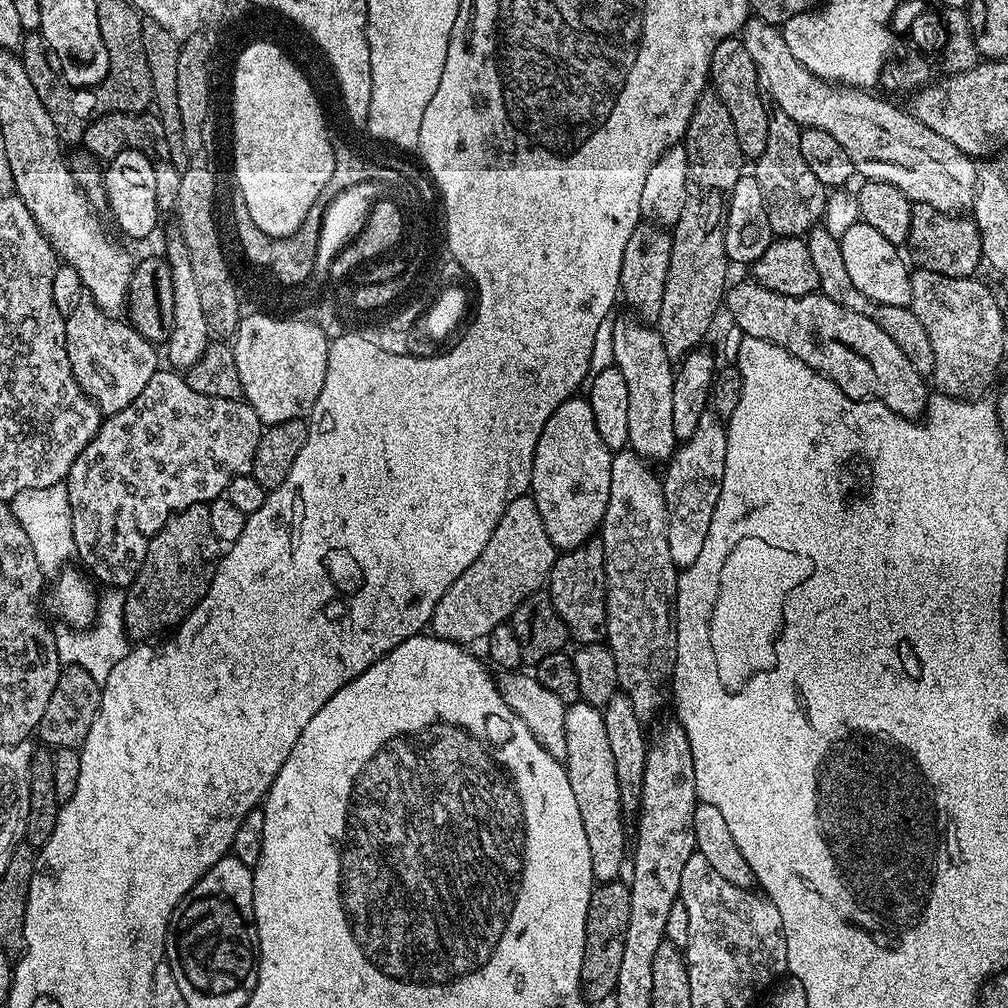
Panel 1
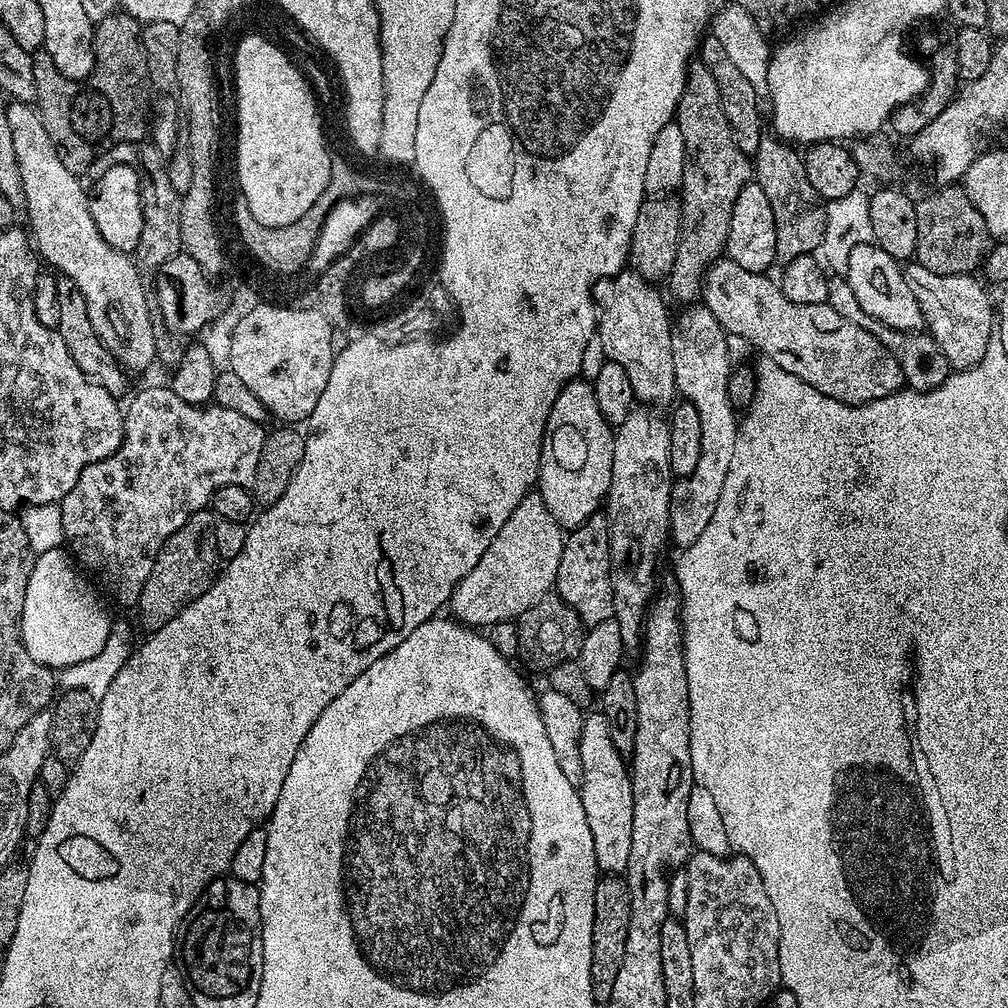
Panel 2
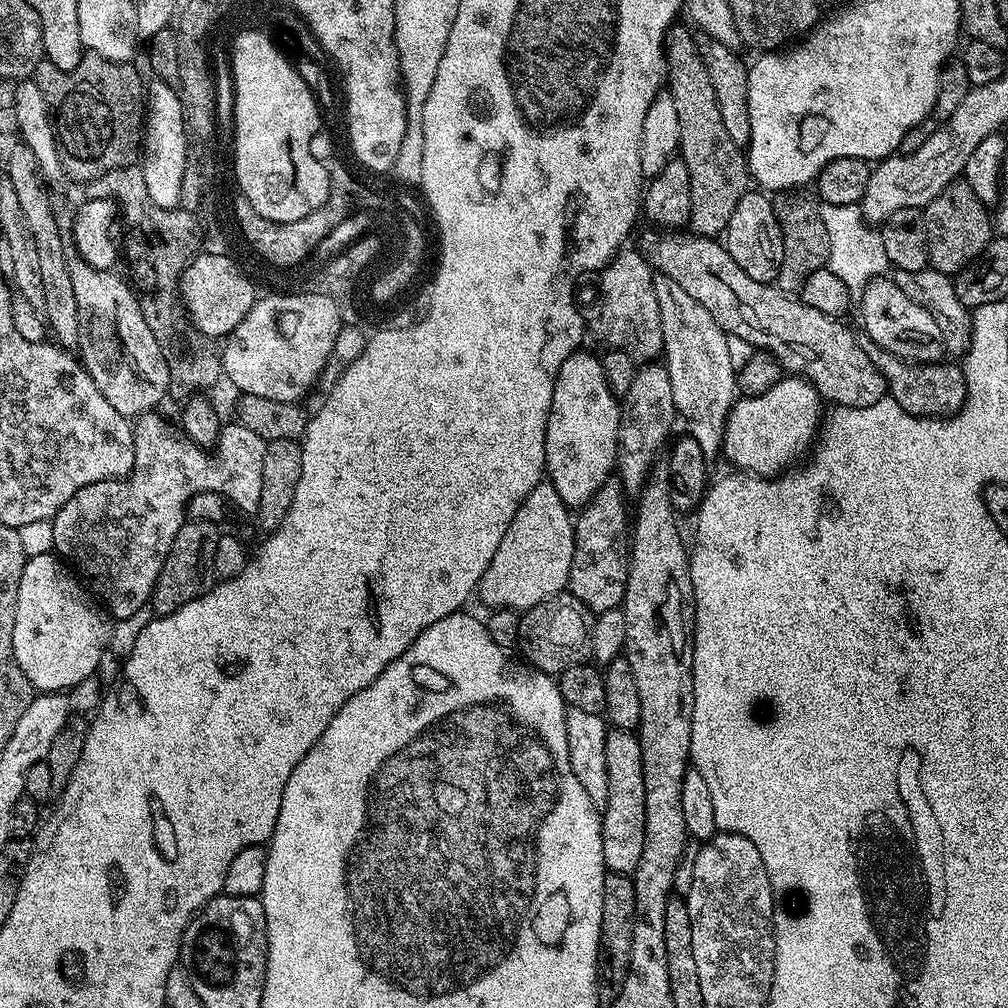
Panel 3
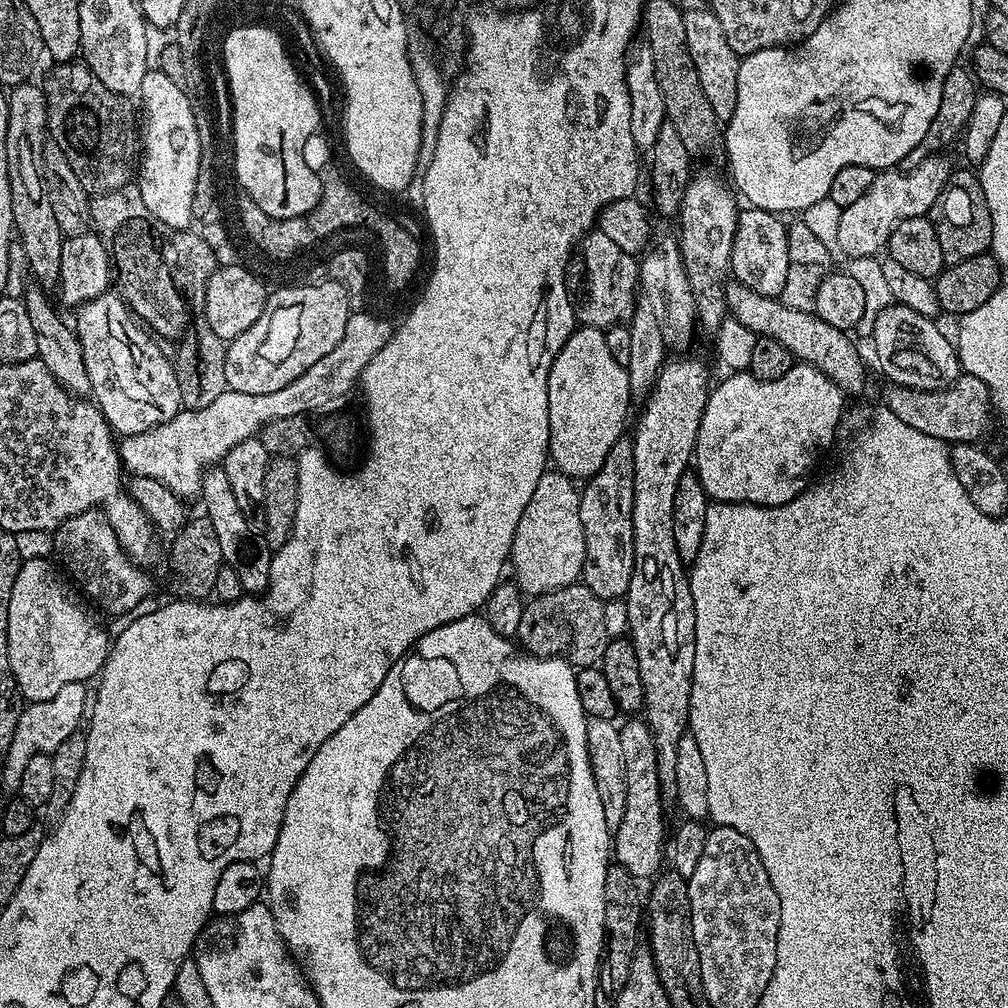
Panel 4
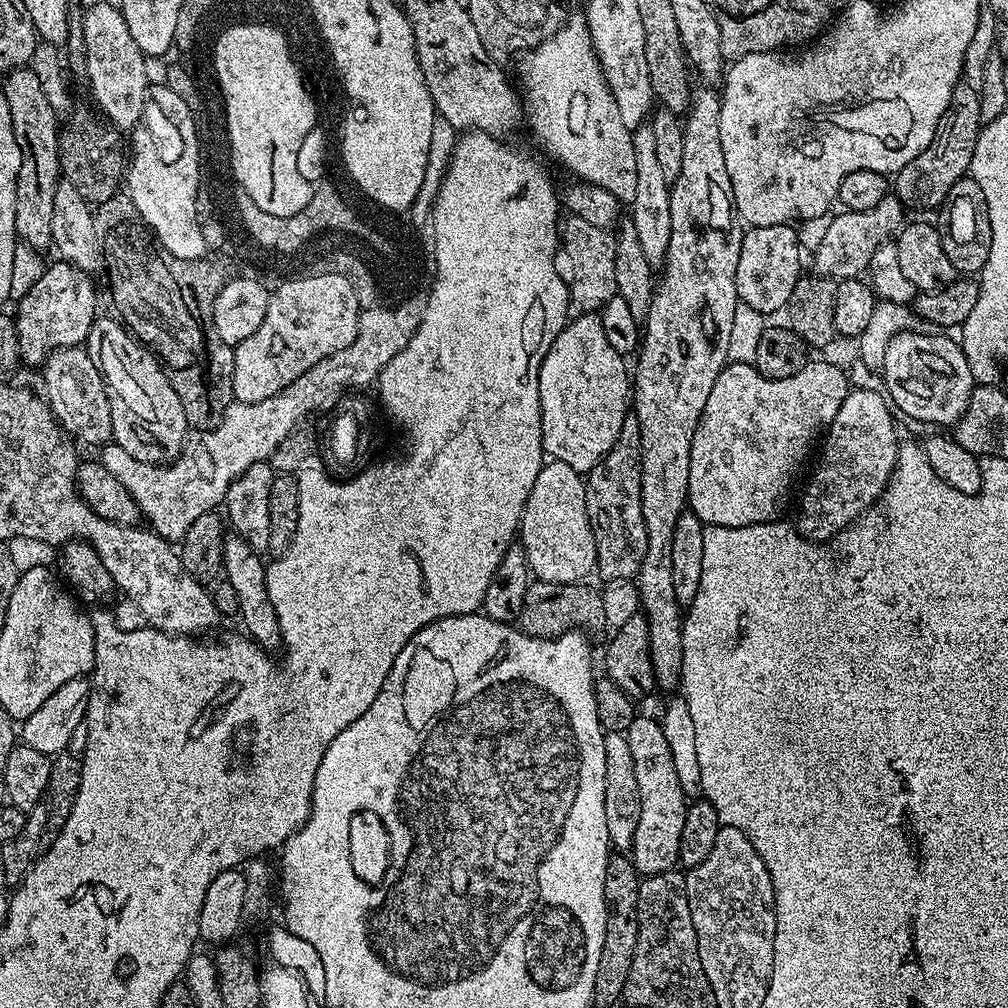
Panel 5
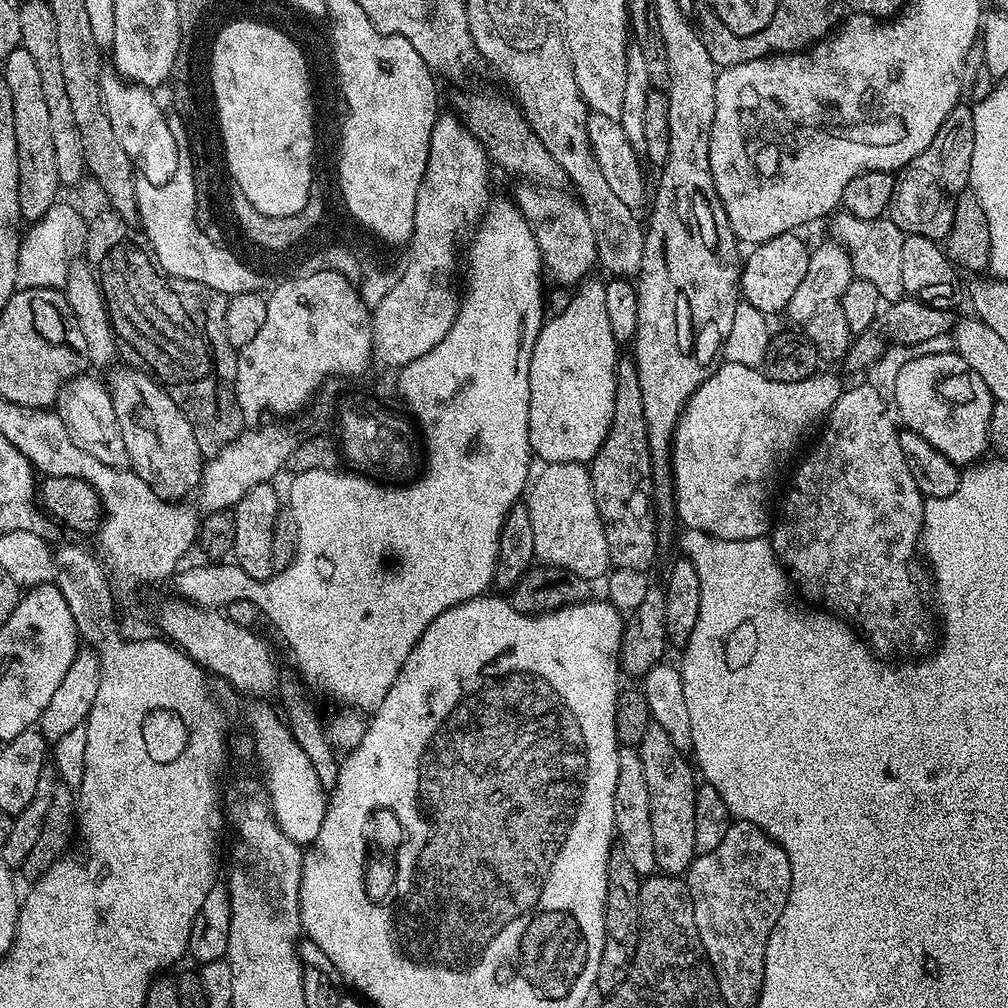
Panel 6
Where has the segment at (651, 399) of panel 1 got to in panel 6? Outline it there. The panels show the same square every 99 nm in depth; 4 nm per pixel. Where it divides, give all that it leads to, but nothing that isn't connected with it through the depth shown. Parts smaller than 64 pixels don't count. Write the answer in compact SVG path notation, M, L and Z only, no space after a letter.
M527 182L519 186L521 188L514 195L514 203L524 215L524 220L538 242L543 267L547 271L549 268L553 278L560 284L575 286L581 283L591 273L588 271L597 267L598 261L594 229L590 226L590 218L586 218L586 210L580 205L579 199L564 190L538 188Z

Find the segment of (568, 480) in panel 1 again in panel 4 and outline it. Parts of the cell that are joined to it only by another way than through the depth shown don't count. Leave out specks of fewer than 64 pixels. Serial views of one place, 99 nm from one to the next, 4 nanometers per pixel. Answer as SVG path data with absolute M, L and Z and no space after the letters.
M577 327L558 350L550 366L548 409L550 410L550 460L565 476L587 481L606 462L610 446L625 435L628 407L633 407L630 378L625 365L610 354L603 331Z

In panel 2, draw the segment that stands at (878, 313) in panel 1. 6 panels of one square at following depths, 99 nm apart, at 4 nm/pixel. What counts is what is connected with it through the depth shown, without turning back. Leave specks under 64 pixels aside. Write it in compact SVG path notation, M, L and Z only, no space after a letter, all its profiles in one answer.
M836 274L829 279L827 304L834 310L838 310L838 314L842 314L842 318L850 318L850 322L854 322L854 326L862 326L884 343L886 350L890 350L890 354L898 362L904 375L904 384L911 391L929 392L942 386L942 382L946 382L946 378L950 375L948 360L942 354L940 347L932 341L932 337L920 330L903 332L878 322L878 318L870 318L870 314L866 314L866 310L862 310L862 306L858 306L858 298L854 298L854 290L850 290L848 281L843 275Z

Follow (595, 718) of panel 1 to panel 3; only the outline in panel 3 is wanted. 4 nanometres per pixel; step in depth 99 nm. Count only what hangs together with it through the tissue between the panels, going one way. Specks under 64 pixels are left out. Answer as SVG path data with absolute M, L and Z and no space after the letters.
M612 728L606 734L606 778L608 801L602 805L602 858L608 872L631 874L636 871L644 845L646 786L642 774L642 750L637 733Z

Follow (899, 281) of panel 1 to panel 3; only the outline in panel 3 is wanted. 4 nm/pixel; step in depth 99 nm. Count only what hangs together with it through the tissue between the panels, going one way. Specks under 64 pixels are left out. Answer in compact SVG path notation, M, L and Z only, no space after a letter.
M873 278L859 293L860 320L864 323L863 335L874 338L882 350L917 364L931 364L945 355L944 339L938 330L938 322L914 298L910 298L900 285L890 278Z

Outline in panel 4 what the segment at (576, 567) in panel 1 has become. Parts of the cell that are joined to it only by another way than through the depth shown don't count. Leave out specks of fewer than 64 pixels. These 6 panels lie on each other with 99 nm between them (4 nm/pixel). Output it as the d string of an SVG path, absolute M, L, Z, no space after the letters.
M621 438L610 446L610 454L606 454L606 462L594 475L588 477L580 493L580 517L582 518L582 534L586 538L586 558L582 582L598 598L618 600L627 597L630 586L630 574L634 574L634 446L632 440Z

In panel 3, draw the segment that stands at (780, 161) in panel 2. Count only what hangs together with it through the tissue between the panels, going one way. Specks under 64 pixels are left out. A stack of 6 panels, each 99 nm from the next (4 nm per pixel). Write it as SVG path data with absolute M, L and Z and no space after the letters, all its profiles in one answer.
M800 190L781 192L772 200L772 208L780 223L782 242L782 266L774 281L775 287L789 294L799 293L806 278L819 268L825 267L830 254L830 238L826 234L826 226L820 217L821 205L811 195L803 196Z

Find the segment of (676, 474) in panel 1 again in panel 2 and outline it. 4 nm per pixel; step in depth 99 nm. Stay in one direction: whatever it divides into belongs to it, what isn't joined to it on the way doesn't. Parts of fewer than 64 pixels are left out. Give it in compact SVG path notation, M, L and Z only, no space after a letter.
M688 306L683 311L680 317L675 317L672 330L676 391L698 410L698 419L702 421L702 455L689 476L679 477L672 485L668 530L671 543L676 543L680 550L698 542L710 518L714 518L714 506L718 506L722 482L726 482L726 470L730 470L730 458L734 458L738 427L737 409L726 394L726 382L734 367L726 354L726 333L708 308Z

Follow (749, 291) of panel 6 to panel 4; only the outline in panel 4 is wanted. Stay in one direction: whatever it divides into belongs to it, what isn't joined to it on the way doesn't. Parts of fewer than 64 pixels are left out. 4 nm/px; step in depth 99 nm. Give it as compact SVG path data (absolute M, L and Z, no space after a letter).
M751 206L745 209L745 212L743 209L736 218L731 275L735 283L746 286L758 294L779 297L782 286L786 286L786 274L790 270L788 229L785 221L780 221L783 219L775 212Z

